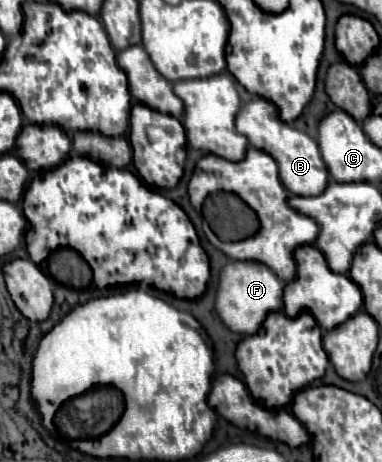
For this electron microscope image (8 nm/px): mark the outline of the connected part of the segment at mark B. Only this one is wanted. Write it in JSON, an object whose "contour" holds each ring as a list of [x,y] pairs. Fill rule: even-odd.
{"contour":[[[261,97],[249,101],[247,105],[243,105],[243,109],[239,109],[235,125],[239,133],[243,133],[255,149],[263,149],[265,153],[271,153],[271,157],[275,157],[279,165],[279,179],[289,189],[289,193],[303,197],[323,193],[323,189],[329,183],[329,171],[321,159],[316,139],[297,129],[293,123],[283,123],[279,119],[279,109],[271,101]]]}

